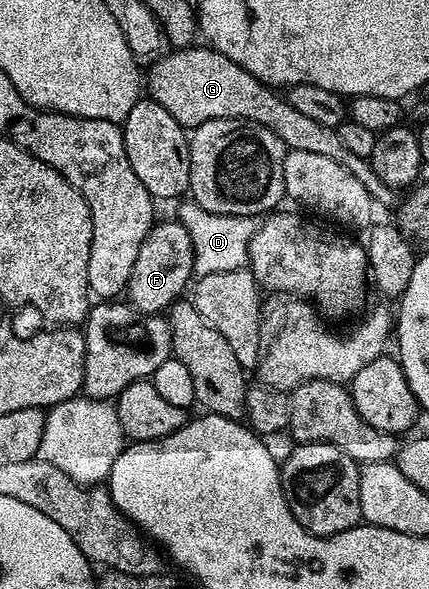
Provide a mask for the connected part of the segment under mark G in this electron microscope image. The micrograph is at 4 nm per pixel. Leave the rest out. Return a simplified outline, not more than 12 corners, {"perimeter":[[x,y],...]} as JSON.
{"perimeter":[[174,49],[144,89],[192,131],[255,121],[287,150],[328,156],[379,206],[396,190],[337,129],[215,49]]}

